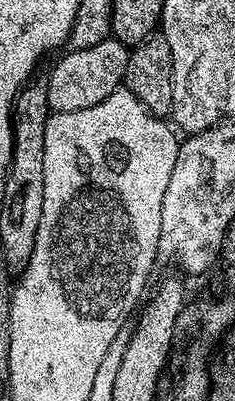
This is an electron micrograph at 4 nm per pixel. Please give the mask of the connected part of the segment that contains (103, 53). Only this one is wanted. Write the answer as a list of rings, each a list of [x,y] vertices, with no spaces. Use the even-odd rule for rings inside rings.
[[[113,37],[100,41],[100,45],[92,45],[79,51],[67,50],[66,56],[51,69],[46,79],[48,108],[51,112],[79,111],[92,105],[100,105],[104,97],[108,97],[123,86],[131,48],[125,47],[121,41]]]

